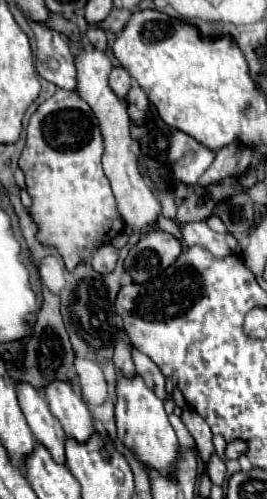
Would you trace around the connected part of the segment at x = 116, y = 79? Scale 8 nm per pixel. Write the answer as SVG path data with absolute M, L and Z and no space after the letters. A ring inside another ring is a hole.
M115 67L115 69L111 71L111 77L109 77L109 87L113 89L113 93L115 93L121 101L125 101L127 93L129 93L129 89L131 89L131 77L129 77L129 73L127 73L123 67Z

